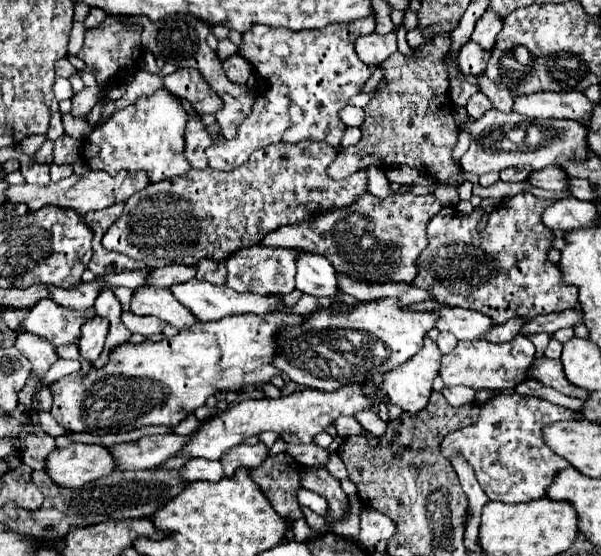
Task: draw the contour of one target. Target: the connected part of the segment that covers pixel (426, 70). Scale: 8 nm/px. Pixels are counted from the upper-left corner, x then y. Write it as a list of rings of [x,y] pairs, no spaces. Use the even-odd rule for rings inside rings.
[[[447,33],[437,35],[433,41],[425,43],[425,47],[417,49],[415,57],[403,57],[399,51],[393,53],[391,57],[387,57],[387,63],[381,63],[381,67],[385,69],[385,79],[389,81],[385,89],[381,89],[379,93],[373,95],[373,99],[365,105],[365,121],[361,125],[361,139],[357,145],[341,149],[337,159],[331,163],[329,167],[329,175],[333,179],[345,179],[347,175],[351,175],[353,171],[357,171],[359,167],[391,167],[391,165],[409,165],[415,167],[423,173],[429,173],[431,179],[443,183],[449,177],[457,175],[461,171],[461,165],[457,159],[453,159],[453,149],[457,145],[459,139],[459,127],[451,117],[451,109],[453,103],[449,99],[447,93],[447,69],[443,65],[443,57],[449,51],[451,41]]]

